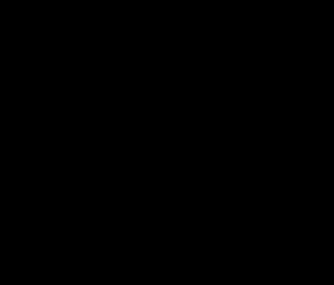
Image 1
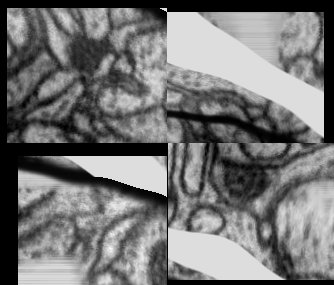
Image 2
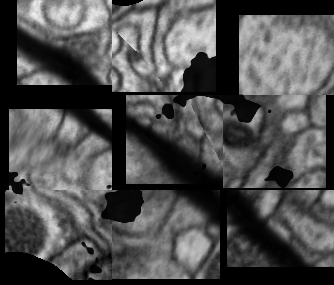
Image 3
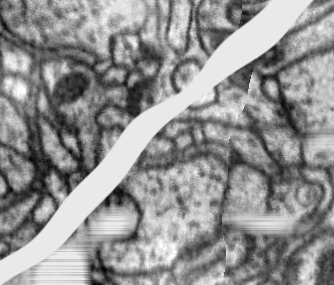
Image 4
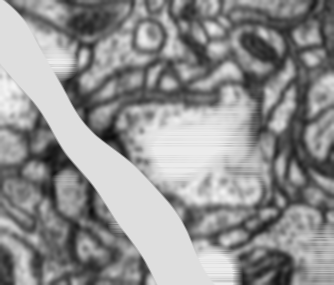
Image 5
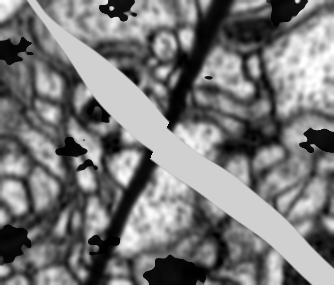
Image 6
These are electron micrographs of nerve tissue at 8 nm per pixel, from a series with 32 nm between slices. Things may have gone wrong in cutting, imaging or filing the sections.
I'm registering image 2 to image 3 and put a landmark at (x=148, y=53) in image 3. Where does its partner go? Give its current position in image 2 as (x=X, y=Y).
(x=178, y=155)

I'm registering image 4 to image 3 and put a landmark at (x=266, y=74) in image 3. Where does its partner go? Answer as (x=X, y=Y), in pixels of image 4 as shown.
(x=65, y=21)

